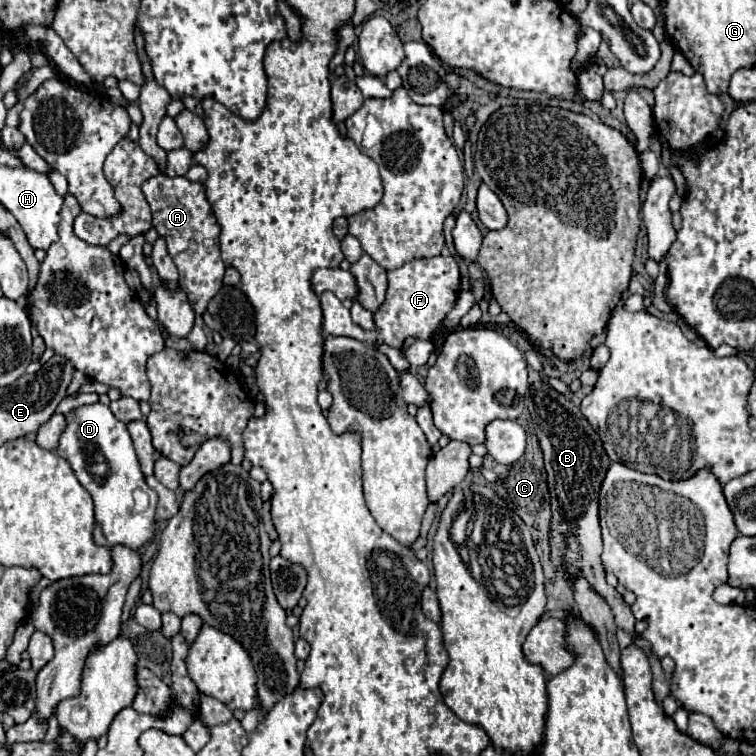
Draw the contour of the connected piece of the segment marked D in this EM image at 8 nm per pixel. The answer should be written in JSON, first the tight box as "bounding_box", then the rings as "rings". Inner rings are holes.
{"bounding_box":[55,403,157,549],"rings":[[[93,403],[85,405],[71,415],[67,415],[69,425],[65,433],[61,435],[59,447],[55,453],[63,457],[71,469],[75,471],[79,483],[89,491],[93,497],[95,505],[95,531],[93,531],[93,541],[101,547],[115,547],[115,545],[127,545],[129,549],[141,549],[147,541],[153,539],[155,531],[155,505],[157,505],[157,495],[153,489],[147,487],[145,477],[139,469],[139,461],[127,431],[127,425],[117,421],[107,405]],[[91,453],[101,453],[107,461],[107,473],[105,475],[95,475],[91,473],[91,463],[89,455]],[[143,489],[149,495],[149,507],[143,513],[133,513],[133,491]]]}

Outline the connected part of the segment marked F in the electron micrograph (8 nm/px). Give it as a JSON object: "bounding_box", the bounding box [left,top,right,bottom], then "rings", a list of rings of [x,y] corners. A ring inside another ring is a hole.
{"bounding_box":[319,255,461,349],"rings":[[[451,255],[421,257],[415,261],[407,261],[405,265],[389,271],[387,279],[389,279],[389,285],[387,285],[385,303],[373,313],[373,321],[375,321],[373,331],[367,331],[367,329],[355,325],[349,315],[349,309],[343,307],[341,301],[333,293],[329,293],[329,291],[321,293],[319,301],[321,301],[321,309],[323,309],[323,325],[321,325],[323,333],[353,337],[353,339],[363,341],[373,347],[389,345],[393,349],[401,349],[403,341],[407,337],[429,341],[441,329],[443,319],[455,307],[459,291],[461,291],[459,265]]]}

